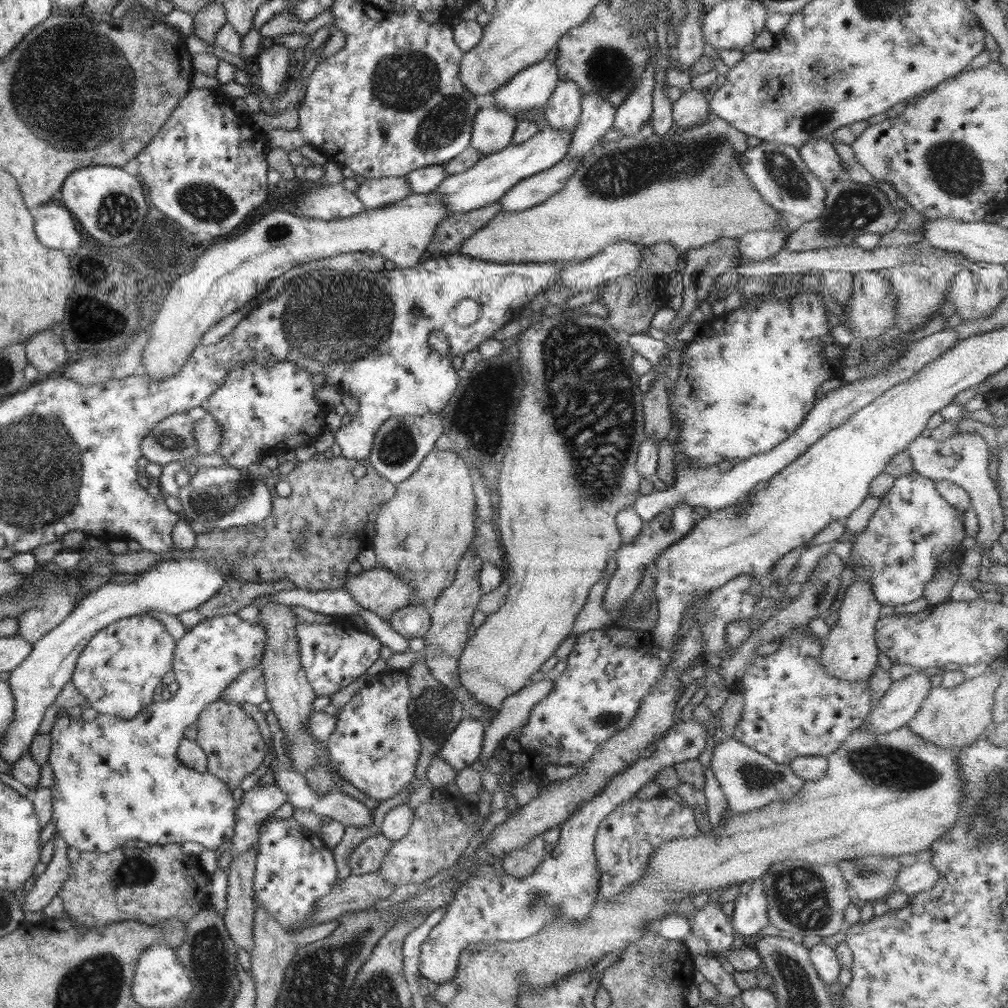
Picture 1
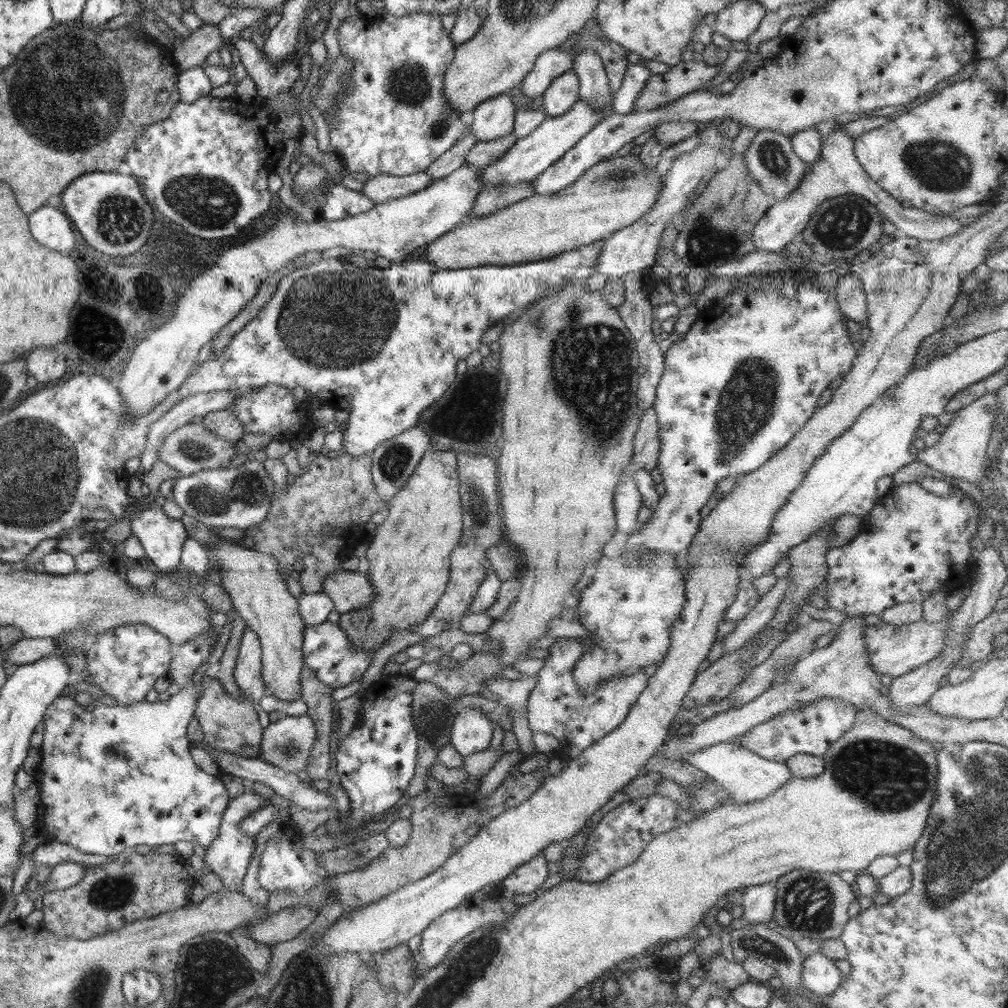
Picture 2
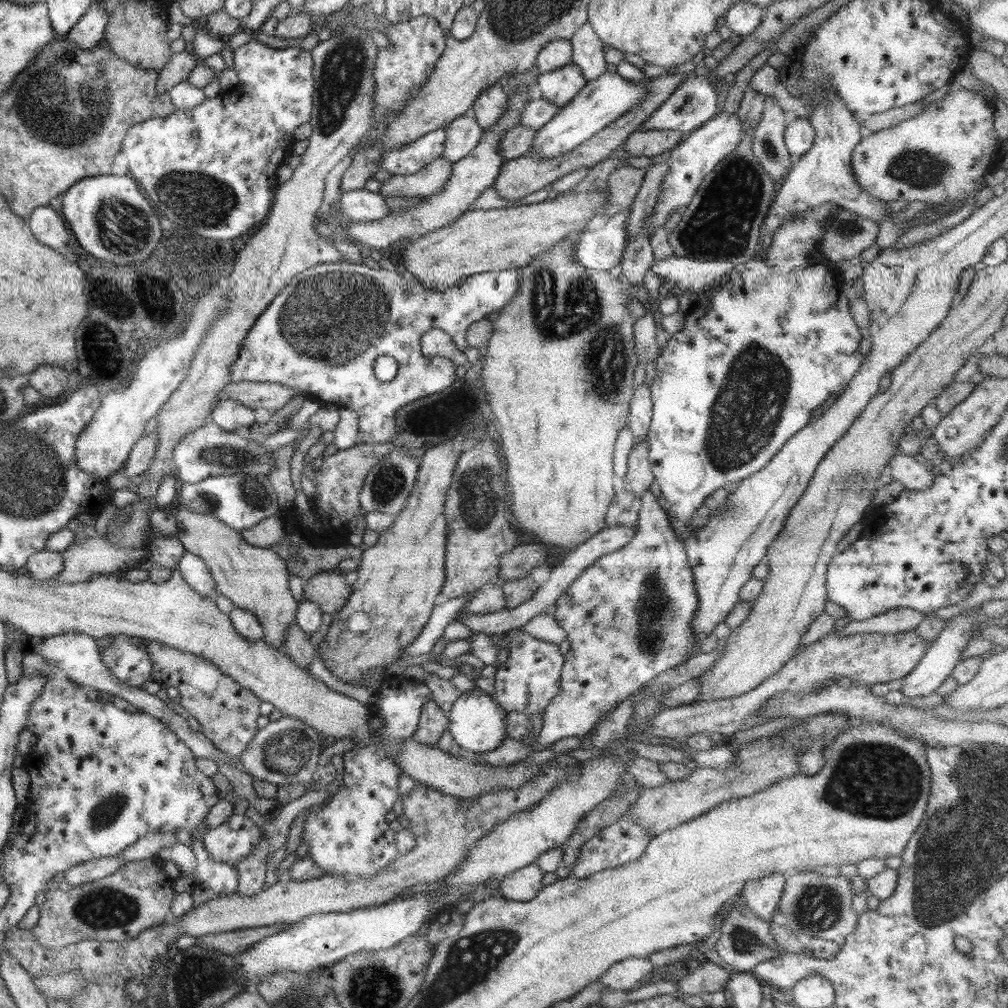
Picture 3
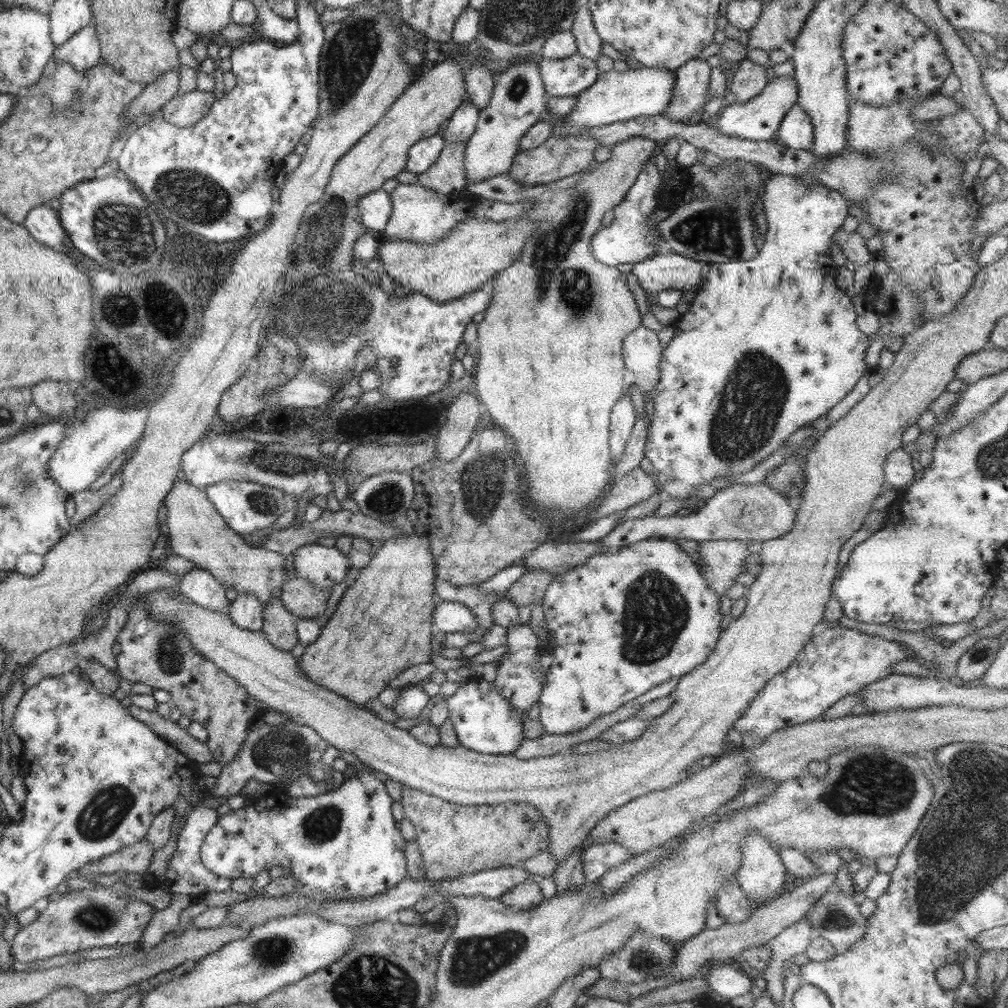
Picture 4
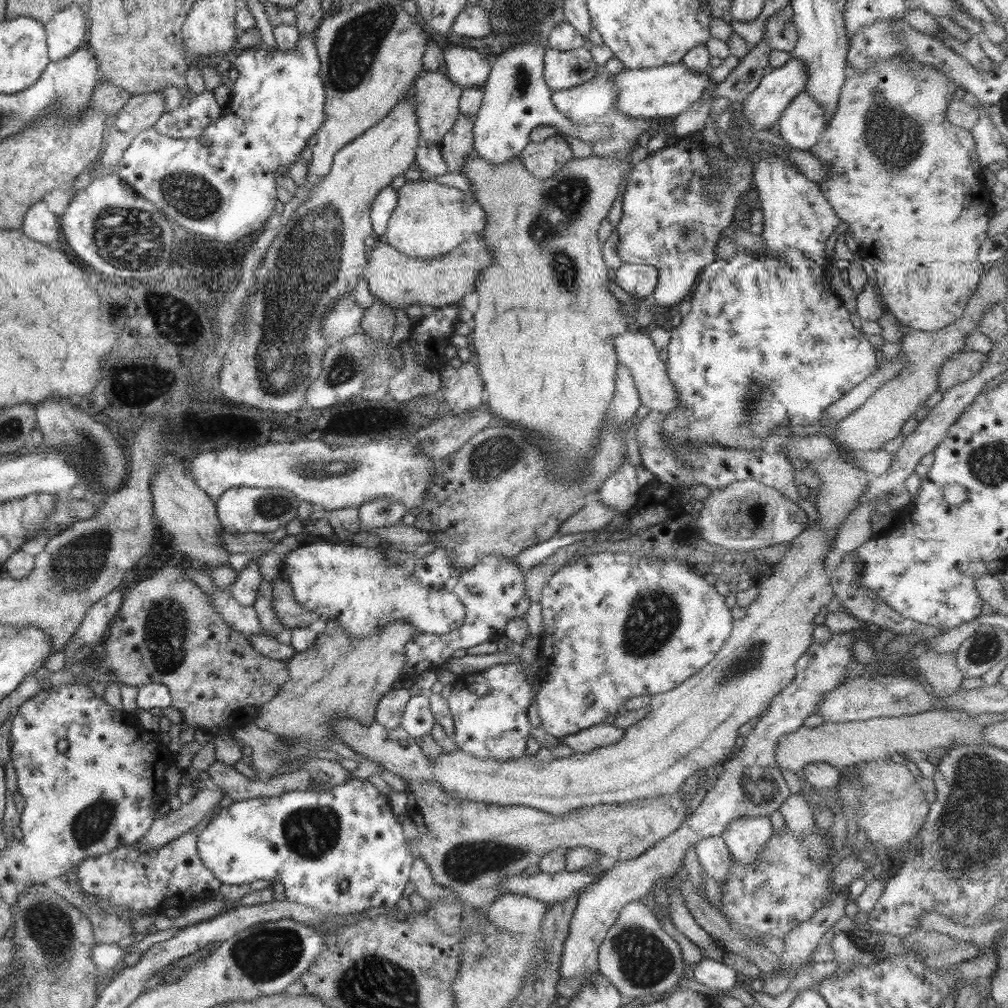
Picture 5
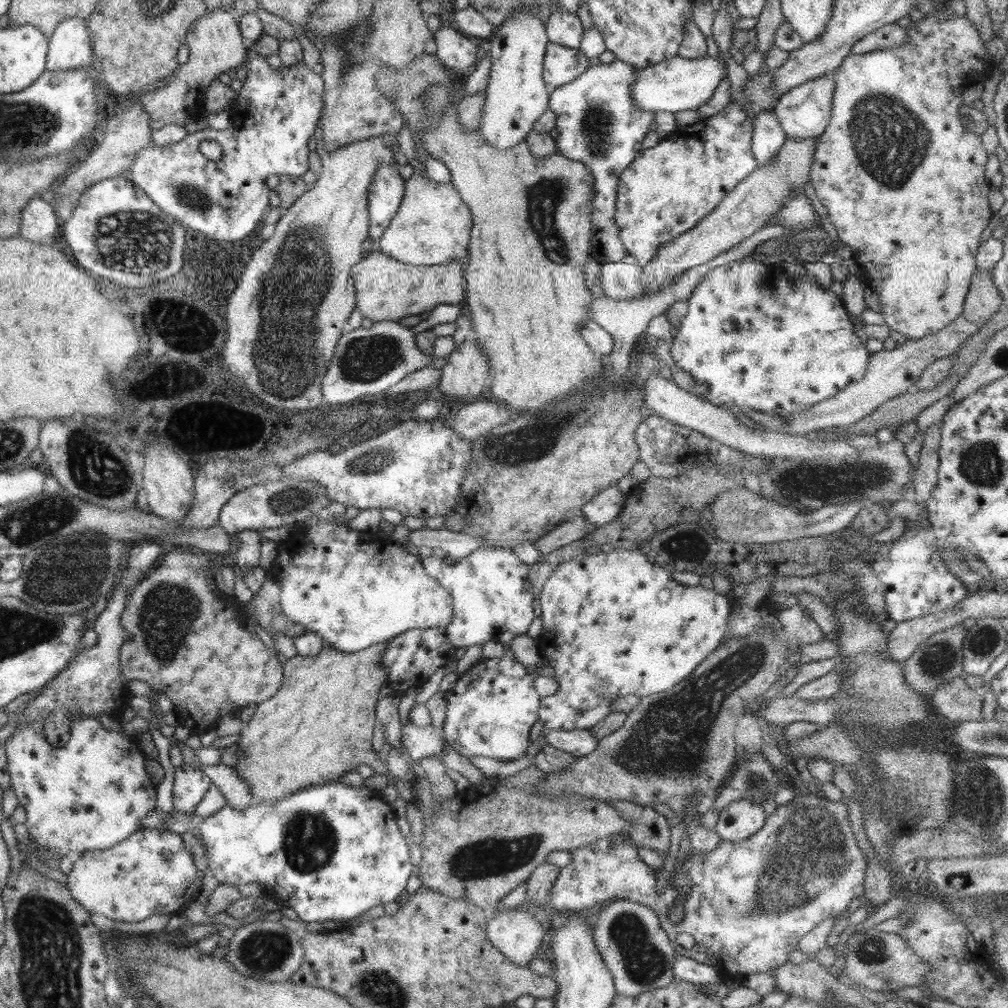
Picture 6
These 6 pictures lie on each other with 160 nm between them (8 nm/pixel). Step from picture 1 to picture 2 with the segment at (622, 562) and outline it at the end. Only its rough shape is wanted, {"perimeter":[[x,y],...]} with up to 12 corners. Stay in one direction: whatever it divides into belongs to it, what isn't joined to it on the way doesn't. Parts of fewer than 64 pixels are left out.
{"perimeter":[[732,290],[664,353],[666,494],[620,557],[676,557],[728,476],[858,353],[833,290]]}

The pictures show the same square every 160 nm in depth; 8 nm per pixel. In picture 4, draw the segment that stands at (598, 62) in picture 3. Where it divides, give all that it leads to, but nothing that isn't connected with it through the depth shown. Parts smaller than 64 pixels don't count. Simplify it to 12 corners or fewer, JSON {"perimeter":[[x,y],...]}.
{"perimeter":[[587,5],[576,12],[570,31],[578,54],[593,61],[603,40]]}

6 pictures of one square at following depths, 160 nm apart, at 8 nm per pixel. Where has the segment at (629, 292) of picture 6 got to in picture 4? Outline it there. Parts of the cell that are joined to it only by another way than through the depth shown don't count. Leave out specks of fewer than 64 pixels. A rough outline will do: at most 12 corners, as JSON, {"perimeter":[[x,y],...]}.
{"perimeter":[[664,250],[631,272],[647,294],[698,289],[708,263]]}

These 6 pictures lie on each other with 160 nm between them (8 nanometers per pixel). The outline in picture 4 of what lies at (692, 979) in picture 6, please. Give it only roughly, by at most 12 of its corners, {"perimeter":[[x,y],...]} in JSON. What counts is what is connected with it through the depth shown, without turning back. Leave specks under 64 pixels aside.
{"perimeter":[[730,963],[713,964],[706,975],[711,995],[751,994],[754,980]]}

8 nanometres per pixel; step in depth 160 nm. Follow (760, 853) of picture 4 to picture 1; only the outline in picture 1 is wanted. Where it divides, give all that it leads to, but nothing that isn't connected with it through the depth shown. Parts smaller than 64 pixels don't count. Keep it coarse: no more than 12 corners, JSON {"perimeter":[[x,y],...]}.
{"perimeter":[[761,881],[742,883],[733,929],[760,937],[770,926]]}

